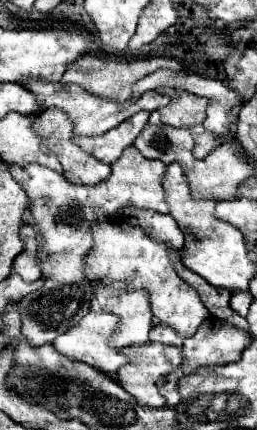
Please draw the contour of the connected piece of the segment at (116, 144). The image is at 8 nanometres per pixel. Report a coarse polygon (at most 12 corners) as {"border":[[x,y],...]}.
{"border":[[139,111],[103,135],[75,141],[113,163],[133,145],[149,113]]}

